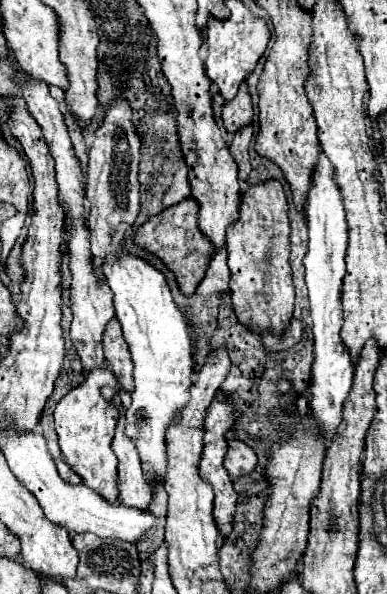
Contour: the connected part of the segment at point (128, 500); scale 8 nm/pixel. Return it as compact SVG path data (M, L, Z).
M124 405L118 407L120 419L116 425L116 435L112 439L112 451L118 457L118 485L120 485L120 503L126 507L144 509L152 497L150 485L146 481L146 475L140 465L140 455L136 451L136 445L132 439L124 433Z

